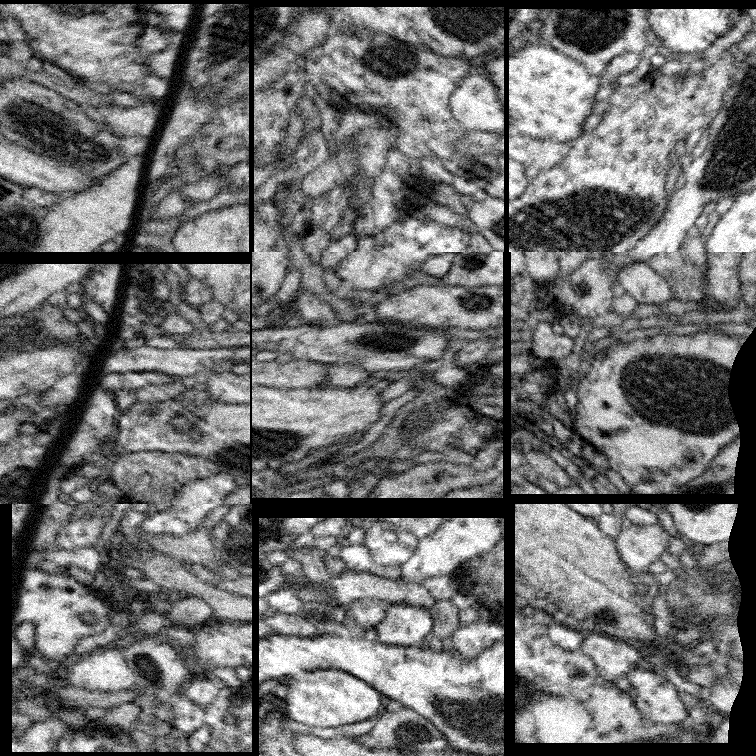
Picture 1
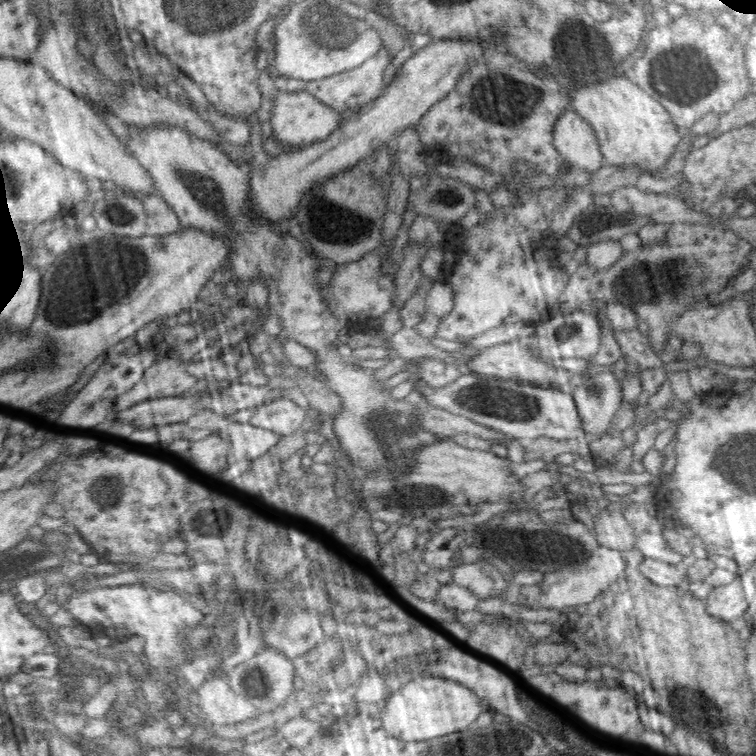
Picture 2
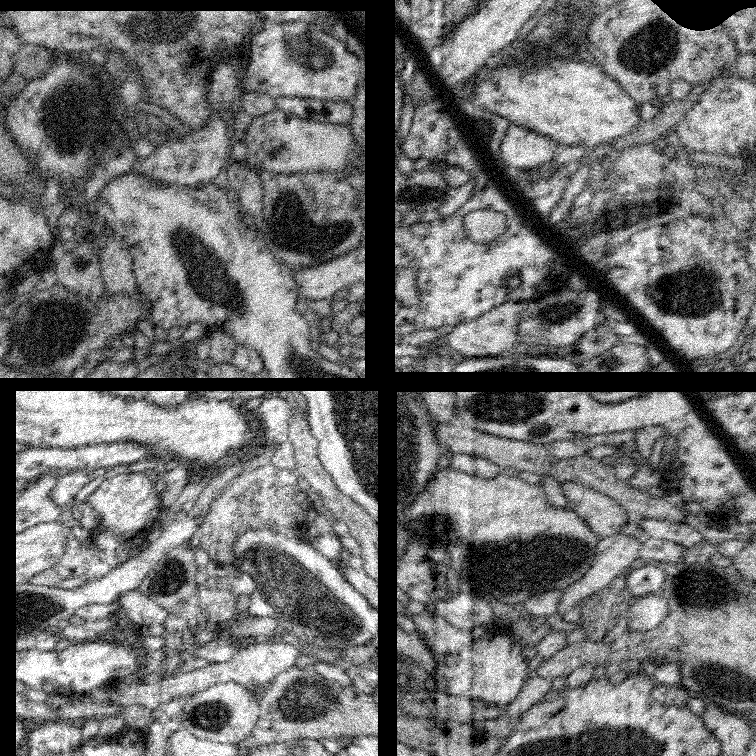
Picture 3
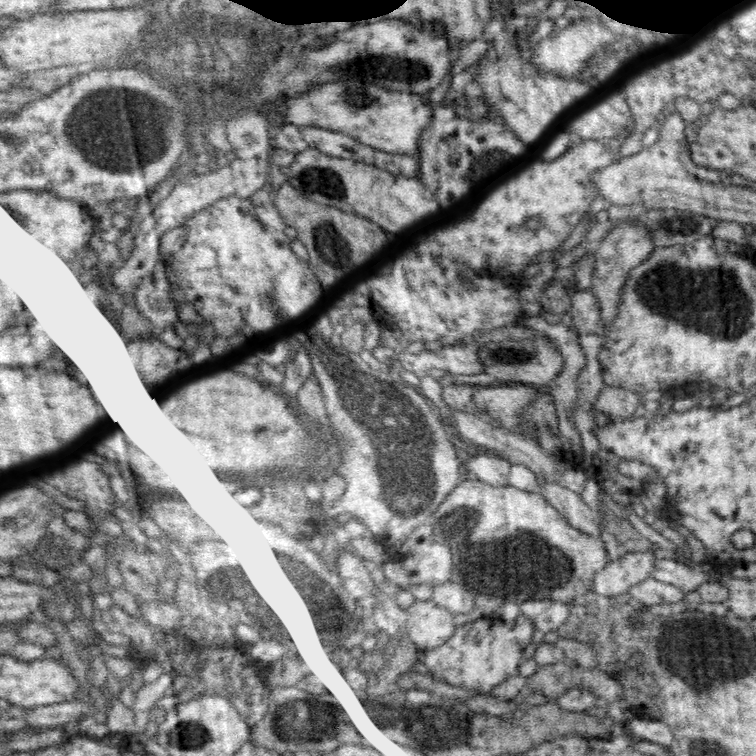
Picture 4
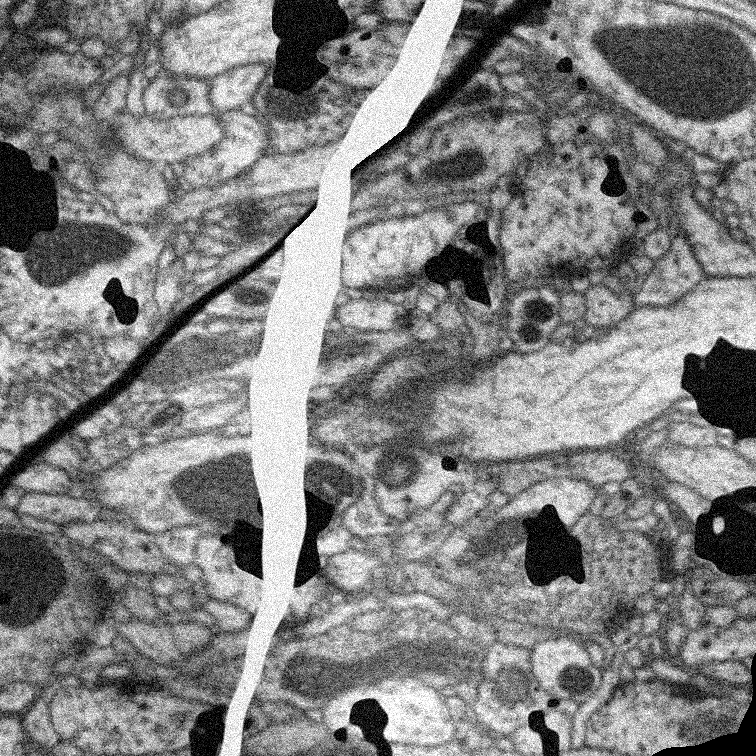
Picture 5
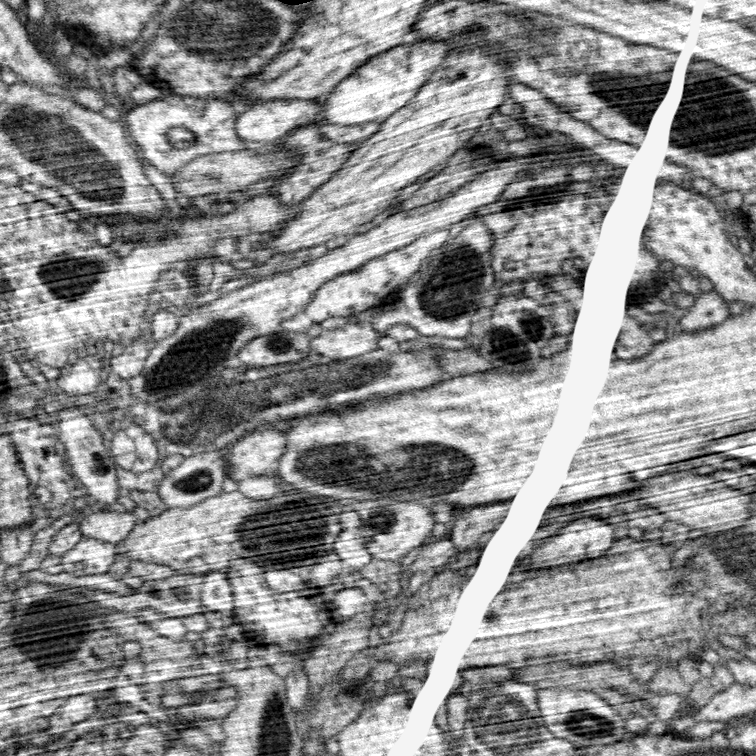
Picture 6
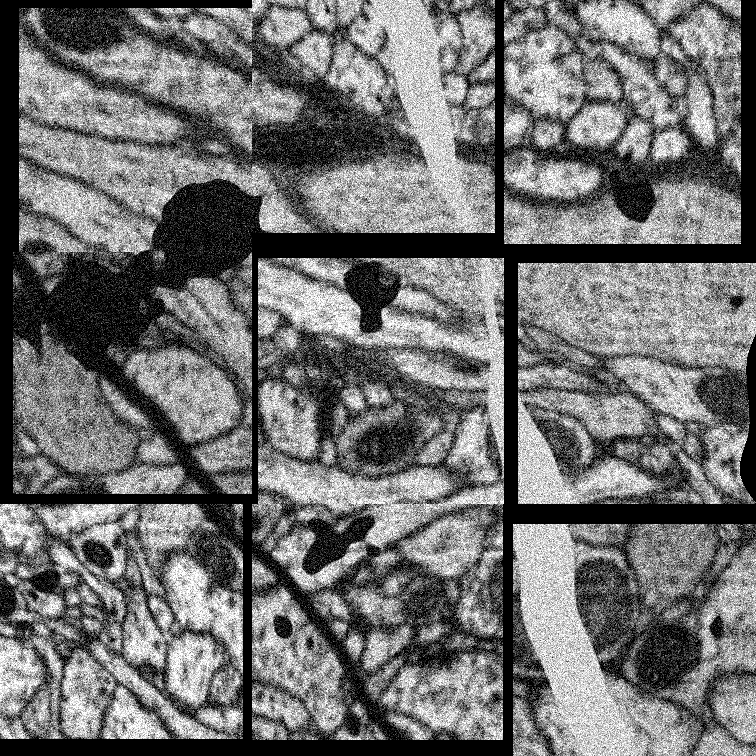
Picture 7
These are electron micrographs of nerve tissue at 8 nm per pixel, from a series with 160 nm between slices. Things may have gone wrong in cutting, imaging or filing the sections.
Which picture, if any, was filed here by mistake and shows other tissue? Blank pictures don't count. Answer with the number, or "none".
7

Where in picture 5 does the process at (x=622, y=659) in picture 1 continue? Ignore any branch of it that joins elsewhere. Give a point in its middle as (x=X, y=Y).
(x=3, y=739)

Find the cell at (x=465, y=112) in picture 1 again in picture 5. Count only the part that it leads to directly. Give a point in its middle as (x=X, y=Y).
(x=232, y=90)

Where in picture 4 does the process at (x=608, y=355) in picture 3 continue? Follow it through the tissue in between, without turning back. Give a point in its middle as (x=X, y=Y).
(x=620, y=404)

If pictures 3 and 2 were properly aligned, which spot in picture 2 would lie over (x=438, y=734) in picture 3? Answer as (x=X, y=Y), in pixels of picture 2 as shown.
(x=462, y=662)

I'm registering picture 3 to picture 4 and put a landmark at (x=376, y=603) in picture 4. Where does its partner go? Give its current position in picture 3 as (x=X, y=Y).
(x=371, y=604)

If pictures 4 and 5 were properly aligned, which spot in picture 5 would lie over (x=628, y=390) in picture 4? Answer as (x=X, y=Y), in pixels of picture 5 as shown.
(x=136, y=342)

